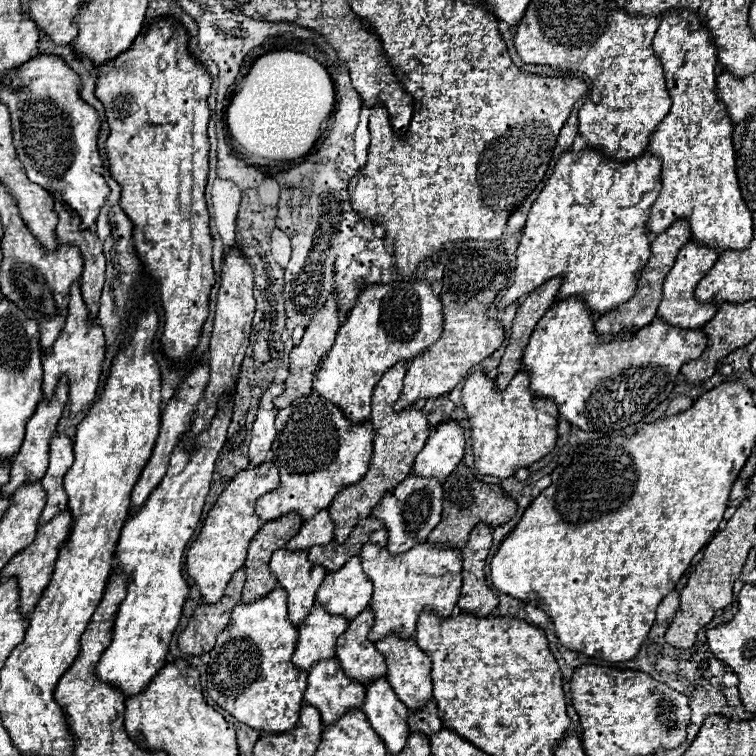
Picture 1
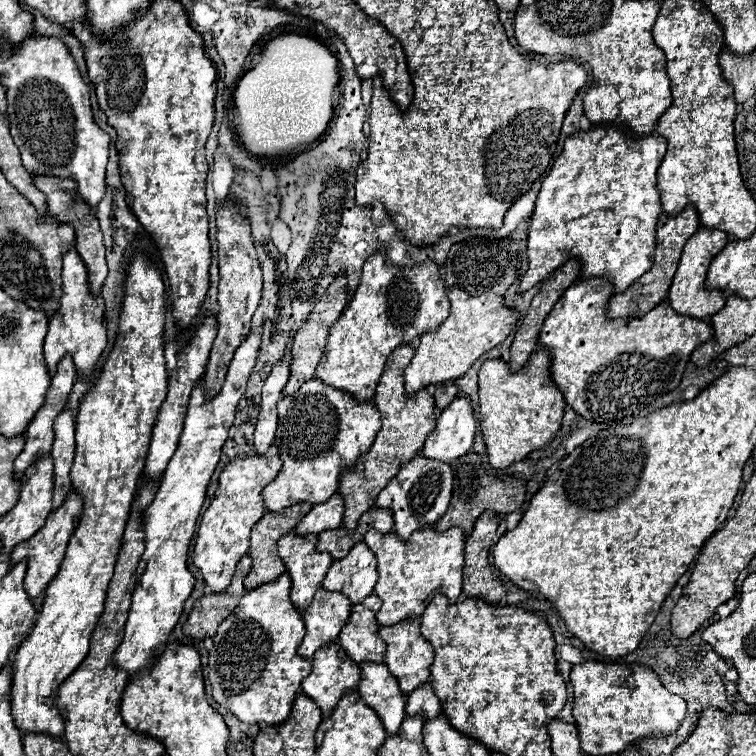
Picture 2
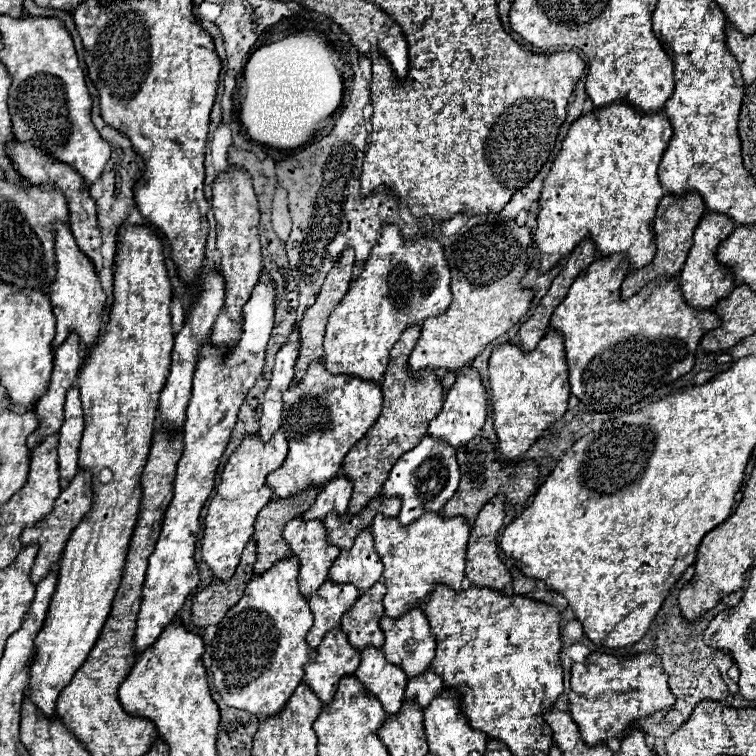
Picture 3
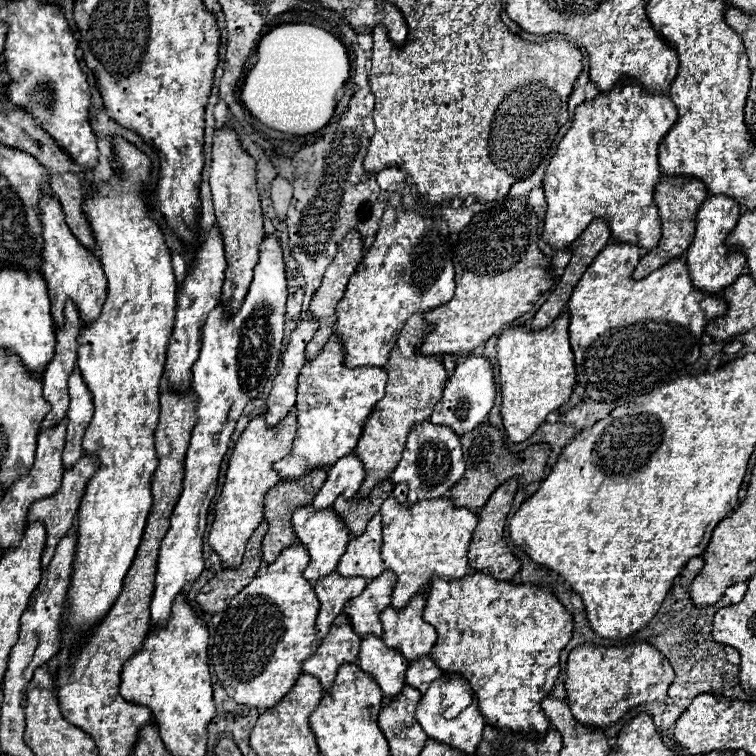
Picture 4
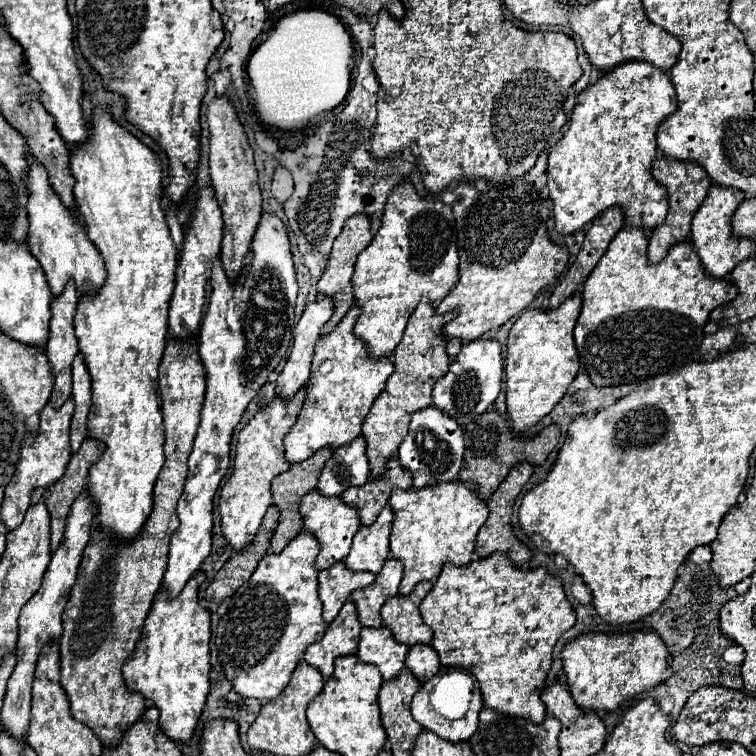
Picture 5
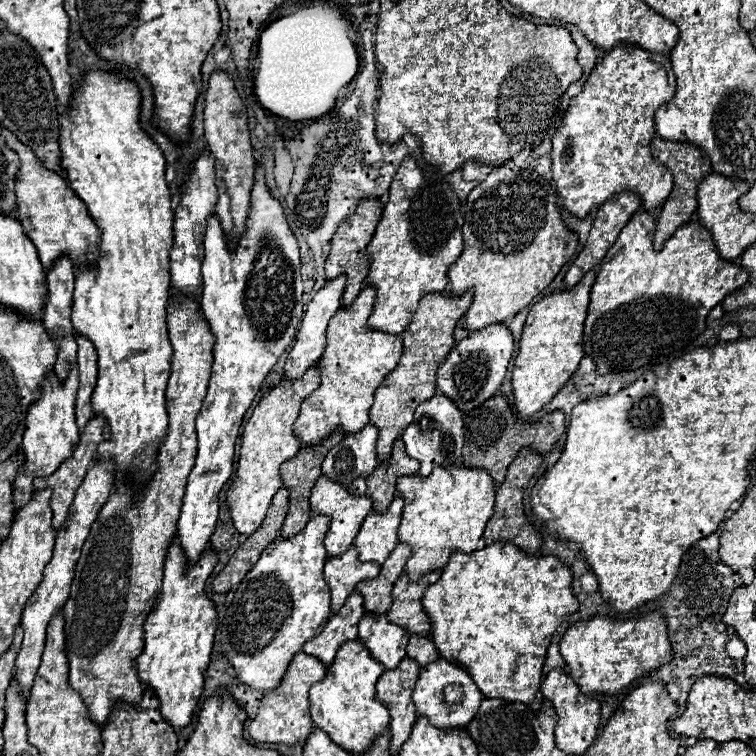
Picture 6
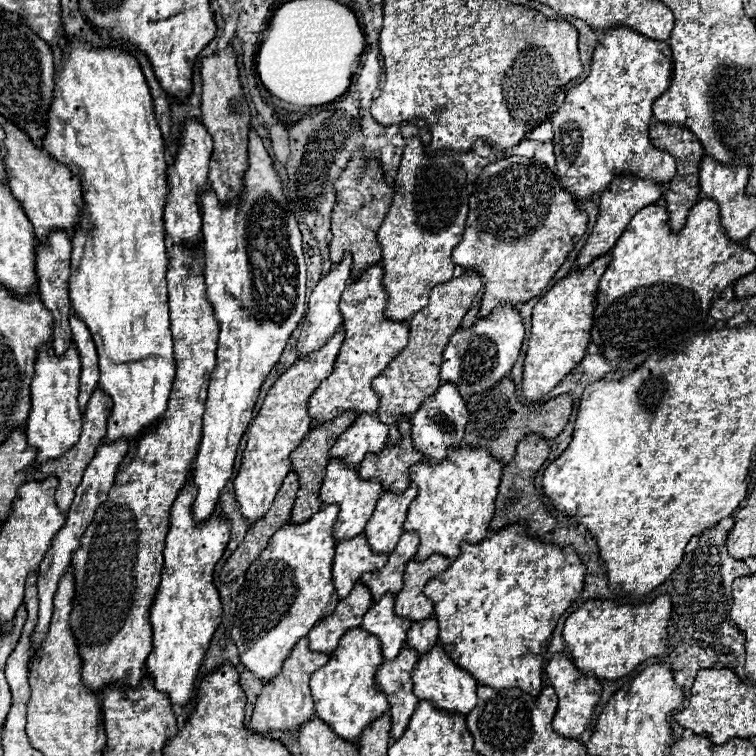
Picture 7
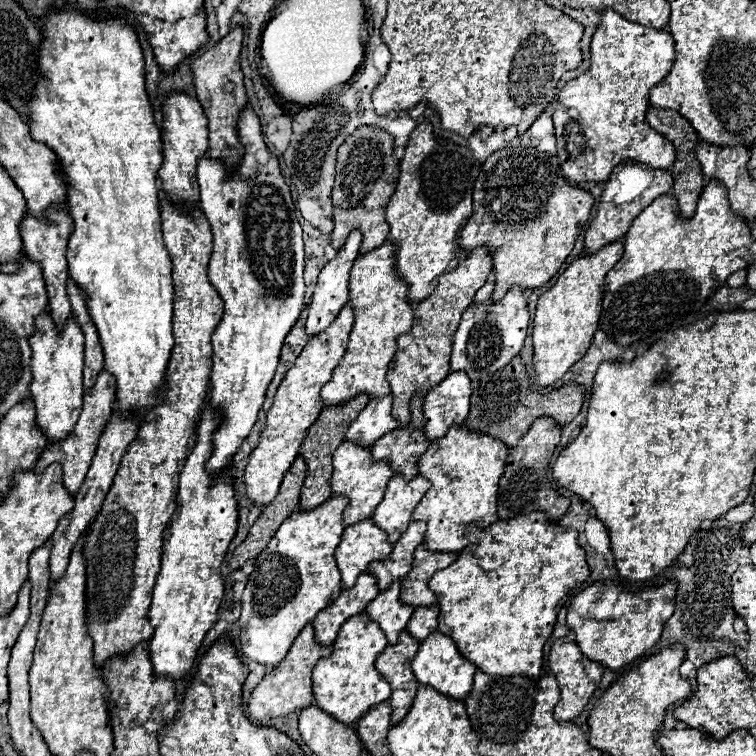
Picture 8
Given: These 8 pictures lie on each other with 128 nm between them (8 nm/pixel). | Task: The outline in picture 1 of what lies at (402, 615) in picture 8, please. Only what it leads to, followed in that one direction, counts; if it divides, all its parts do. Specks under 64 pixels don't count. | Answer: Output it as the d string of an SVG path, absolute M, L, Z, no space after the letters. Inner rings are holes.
M386 676L376 678L374 682L370 682L370 686L366 686L362 710L368 716L372 728L384 740L388 752L400 752L408 736L408 710L394 694Z

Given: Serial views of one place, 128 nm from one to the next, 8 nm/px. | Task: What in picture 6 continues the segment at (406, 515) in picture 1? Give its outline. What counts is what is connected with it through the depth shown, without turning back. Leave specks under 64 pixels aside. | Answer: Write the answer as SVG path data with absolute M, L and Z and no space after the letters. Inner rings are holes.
M434 396L422 402L416 412L412 424L406 428L402 436L406 444L406 454L420 462L420 476L428 476L436 466L456 464L460 462L460 452L464 446L464 422L462 412L454 406L454 402L446 396Z

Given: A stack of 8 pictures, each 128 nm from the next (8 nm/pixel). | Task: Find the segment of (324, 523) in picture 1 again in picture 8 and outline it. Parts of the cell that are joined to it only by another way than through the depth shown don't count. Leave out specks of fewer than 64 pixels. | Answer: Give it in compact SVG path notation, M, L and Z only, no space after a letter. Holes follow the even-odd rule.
M392 394L384 398L374 398L366 404L360 416L350 424L346 440L354 440L362 446L372 446L378 438L392 432L398 426L398 420L392 418Z

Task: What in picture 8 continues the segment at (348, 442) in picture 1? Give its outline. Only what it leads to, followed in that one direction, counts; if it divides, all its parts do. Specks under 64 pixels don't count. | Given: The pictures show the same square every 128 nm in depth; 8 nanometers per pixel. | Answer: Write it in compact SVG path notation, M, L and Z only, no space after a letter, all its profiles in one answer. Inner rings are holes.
M386 240L382 246L368 254L356 258L350 274L350 304L356 312L356 322L350 334L350 344L340 364L334 368L330 382L322 388L324 406L336 402L348 402L358 394L368 394L370 398L382 398L390 394L390 384L386 380L388 364L396 356L396 338L410 332L414 306L408 302L408 284L396 274L396 250L394 242Z

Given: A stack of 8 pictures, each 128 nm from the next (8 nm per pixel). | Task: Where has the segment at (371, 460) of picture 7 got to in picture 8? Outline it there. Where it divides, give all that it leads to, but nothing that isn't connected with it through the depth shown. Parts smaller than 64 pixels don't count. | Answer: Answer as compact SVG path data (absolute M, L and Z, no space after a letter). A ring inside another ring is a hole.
M414 396L410 410L412 410L412 420L410 424L392 430L390 434L378 438L374 442L372 456L382 460L386 458L394 472L402 472L406 480L418 476L418 460L428 448L428 438L424 434L424 424L422 424L422 404L424 396Z

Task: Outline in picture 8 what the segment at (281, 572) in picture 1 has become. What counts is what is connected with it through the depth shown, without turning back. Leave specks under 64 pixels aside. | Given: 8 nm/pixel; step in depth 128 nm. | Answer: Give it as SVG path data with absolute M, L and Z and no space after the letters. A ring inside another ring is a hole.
M342 442L334 454L334 476L332 476L332 490L334 496L346 496L350 504L344 510L344 524L356 524L364 518L370 518L376 506L384 498L386 484L390 482L394 470L388 460L374 460L368 446L358 446L356 442Z

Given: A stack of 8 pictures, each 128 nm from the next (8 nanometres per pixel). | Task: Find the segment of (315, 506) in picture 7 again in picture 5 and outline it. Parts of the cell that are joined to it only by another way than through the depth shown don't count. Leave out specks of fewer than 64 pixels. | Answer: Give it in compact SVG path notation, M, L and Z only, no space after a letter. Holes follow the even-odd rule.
M322 448L318 450L318 454L314 454L312 458L308 458L306 462L298 462L294 466L290 466L290 470L278 474L274 480L272 480L272 494L274 494L274 504L280 506L280 520L278 520L278 528L272 536L272 546L270 546L270 552L278 554L282 552L282 548L296 536L304 530L304 520L302 520L302 514L300 514L300 500L312 490L316 488L316 482L320 478L320 472L322 472L322 466L324 462L330 458L332 454L332 448Z

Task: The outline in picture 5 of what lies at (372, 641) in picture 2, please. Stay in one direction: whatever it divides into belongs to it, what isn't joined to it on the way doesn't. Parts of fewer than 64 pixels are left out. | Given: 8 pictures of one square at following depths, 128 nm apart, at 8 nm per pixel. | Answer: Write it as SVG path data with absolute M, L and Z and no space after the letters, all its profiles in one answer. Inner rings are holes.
M390 558L378 572L374 584L352 592L350 600L358 608L358 620L362 626L366 626L366 628L382 626L380 608L384 606L384 602L388 598L398 594L400 578L402 578L402 562L396 558Z

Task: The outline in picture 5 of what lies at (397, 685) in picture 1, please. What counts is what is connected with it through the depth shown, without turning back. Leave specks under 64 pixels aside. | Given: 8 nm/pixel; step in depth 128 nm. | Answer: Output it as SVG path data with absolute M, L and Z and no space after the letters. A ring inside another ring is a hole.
M420 582L418 586L414 586L412 594L396 594L382 606L382 622L392 630L398 642L408 646L432 642L432 630L422 622L422 616L418 612L422 598L430 592L432 586L432 582Z

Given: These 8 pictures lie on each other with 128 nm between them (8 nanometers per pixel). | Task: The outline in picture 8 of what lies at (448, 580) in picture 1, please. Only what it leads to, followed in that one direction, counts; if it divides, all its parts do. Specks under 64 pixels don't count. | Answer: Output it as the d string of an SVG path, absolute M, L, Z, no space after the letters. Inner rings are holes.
M450 426L450 430L434 440L430 444L430 450L426 450L420 458L420 474L426 476L432 482L432 488L424 494L420 504L416 506L412 520L424 520L428 522L426 530L426 544L432 552L460 552L468 546L468 526L480 526L488 528L492 522L498 520L496 508L498 508L498 480L504 472L504 462L508 458L508 446L504 446L502 440L492 438L488 434L468 430L466 426Z

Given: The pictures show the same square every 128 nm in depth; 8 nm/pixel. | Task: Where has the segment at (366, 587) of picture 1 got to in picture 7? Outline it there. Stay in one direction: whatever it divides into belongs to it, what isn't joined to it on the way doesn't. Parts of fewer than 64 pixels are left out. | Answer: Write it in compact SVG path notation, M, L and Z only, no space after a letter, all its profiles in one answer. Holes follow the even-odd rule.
M410 484L402 494L384 492L376 504L374 514L366 524L366 538L374 552L390 552L404 532L404 520L412 498L418 496L418 486Z

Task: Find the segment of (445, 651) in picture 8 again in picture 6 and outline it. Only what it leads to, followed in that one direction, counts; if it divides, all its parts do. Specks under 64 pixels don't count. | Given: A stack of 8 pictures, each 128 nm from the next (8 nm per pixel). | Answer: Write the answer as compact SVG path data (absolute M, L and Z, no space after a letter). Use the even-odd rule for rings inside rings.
M438 658L438 660L434 660L434 662L420 668L420 676L418 676L412 698L414 698L414 704L416 704L418 716L430 718L432 726L436 726L436 728L466 728L470 718L474 718L474 714L478 712L478 706L482 702L482 692L478 690L478 686L472 682L472 678L464 670L452 666L444 658ZM450 684L456 684L462 690L462 696L460 696L458 702L448 706L442 692Z

